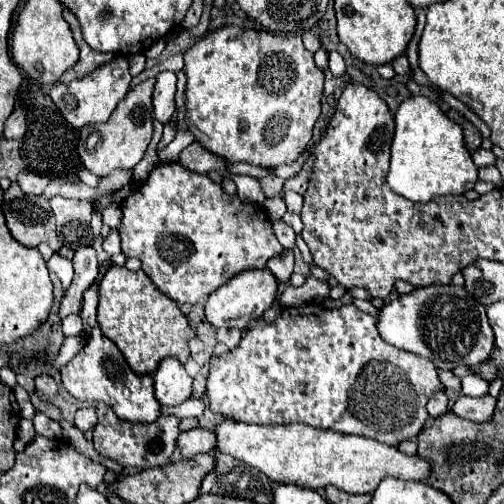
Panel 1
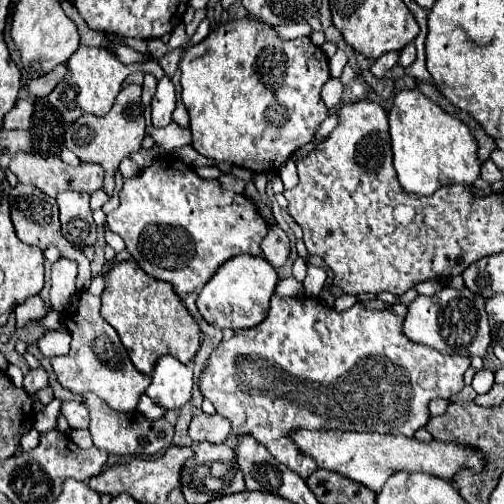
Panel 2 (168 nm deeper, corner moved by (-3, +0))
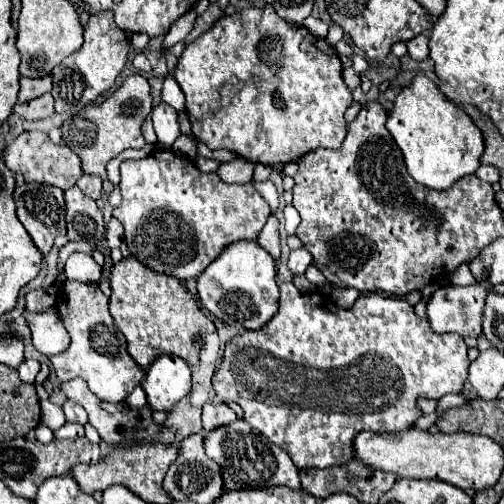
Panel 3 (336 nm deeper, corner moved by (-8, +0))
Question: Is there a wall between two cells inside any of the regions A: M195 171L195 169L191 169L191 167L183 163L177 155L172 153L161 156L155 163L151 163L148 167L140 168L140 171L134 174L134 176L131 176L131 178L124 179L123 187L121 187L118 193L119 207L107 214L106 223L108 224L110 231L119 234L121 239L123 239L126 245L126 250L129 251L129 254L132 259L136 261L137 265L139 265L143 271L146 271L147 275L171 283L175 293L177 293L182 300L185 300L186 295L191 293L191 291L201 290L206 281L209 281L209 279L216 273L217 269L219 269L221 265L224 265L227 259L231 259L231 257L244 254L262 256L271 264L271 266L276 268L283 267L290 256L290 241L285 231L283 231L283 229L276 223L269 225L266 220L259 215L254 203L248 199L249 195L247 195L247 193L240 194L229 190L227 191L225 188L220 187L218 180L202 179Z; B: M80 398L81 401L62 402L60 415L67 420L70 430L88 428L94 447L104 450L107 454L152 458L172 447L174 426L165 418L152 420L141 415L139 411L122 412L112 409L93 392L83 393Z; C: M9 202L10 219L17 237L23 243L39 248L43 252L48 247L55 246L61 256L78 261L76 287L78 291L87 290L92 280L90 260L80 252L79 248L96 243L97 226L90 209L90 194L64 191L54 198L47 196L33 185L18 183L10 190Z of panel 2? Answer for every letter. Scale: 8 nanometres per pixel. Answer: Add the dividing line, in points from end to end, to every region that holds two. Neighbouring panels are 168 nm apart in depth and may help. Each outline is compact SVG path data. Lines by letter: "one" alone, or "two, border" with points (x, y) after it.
A: two, border (270, 225), (259, 244), (262, 255)
B: two, border (81, 401), (87, 412), (88, 427)
C: two, border (56, 198), (55, 202), (59, 212), (61, 232), (78, 249)

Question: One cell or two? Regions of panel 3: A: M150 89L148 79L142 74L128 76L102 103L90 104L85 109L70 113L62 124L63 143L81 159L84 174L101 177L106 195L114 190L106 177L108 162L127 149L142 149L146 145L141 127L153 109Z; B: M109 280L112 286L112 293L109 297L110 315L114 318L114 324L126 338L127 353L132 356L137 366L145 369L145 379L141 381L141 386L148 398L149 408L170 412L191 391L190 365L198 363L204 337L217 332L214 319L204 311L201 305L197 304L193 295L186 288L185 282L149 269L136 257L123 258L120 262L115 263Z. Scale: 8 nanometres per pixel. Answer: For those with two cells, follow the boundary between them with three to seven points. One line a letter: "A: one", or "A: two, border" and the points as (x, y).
A: one
B: two, border (189, 366), (179, 356), (167, 353), (160, 354), (147, 367), (147, 370)

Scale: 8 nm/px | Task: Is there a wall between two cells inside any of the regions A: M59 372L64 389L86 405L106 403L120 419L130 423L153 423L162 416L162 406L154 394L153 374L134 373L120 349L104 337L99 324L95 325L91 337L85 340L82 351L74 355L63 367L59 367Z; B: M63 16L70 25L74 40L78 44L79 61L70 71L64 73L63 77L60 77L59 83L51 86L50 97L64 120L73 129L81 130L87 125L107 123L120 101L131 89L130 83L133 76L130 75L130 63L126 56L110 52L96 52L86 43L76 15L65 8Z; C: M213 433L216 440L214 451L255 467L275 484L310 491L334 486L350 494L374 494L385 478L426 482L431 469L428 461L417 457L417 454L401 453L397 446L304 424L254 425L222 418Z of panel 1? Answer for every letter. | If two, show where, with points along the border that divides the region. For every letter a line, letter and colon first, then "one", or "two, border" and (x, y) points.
A: one
B: two, border (118, 55), (99, 66), (89, 75), (75, 78), (69, 82), (59, 83)
C: one

